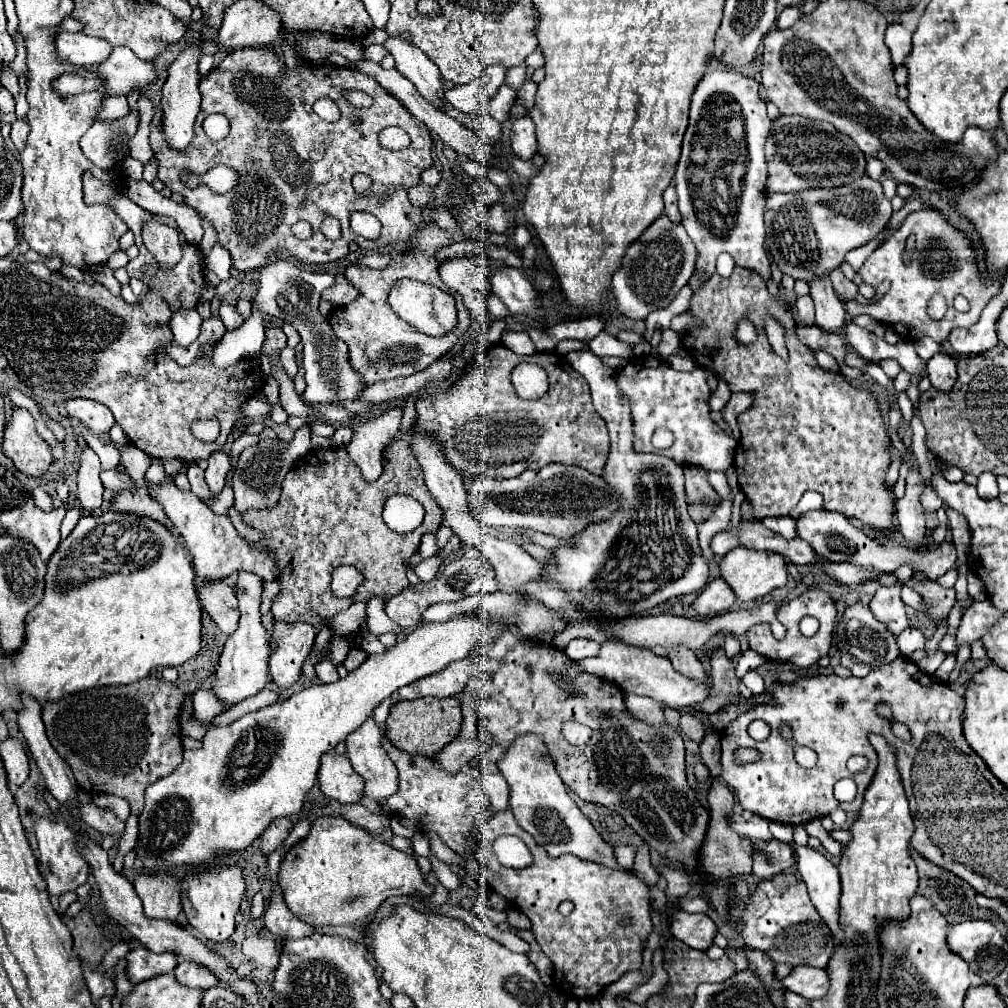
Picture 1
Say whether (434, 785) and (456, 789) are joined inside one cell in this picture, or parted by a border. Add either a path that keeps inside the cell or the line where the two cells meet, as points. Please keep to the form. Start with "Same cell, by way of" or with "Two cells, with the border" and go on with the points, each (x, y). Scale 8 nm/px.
Same cell, by way of (445, 784)

